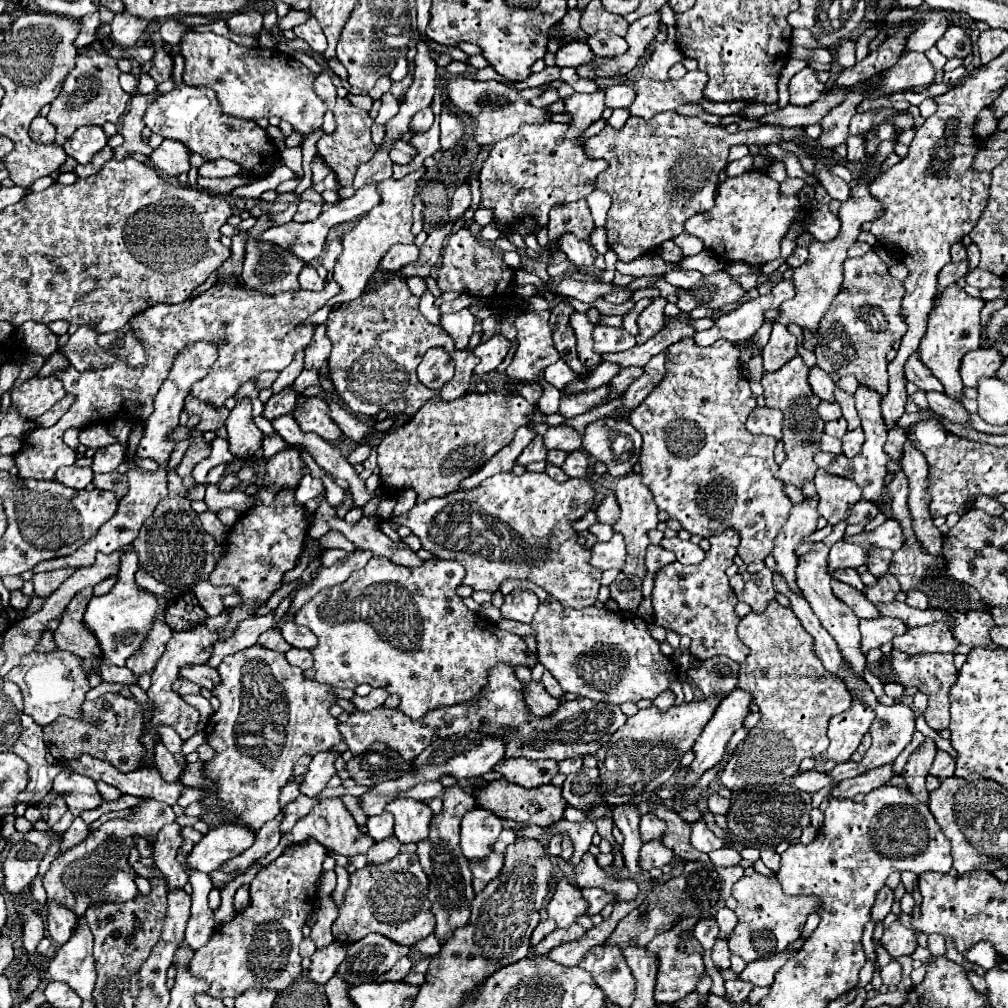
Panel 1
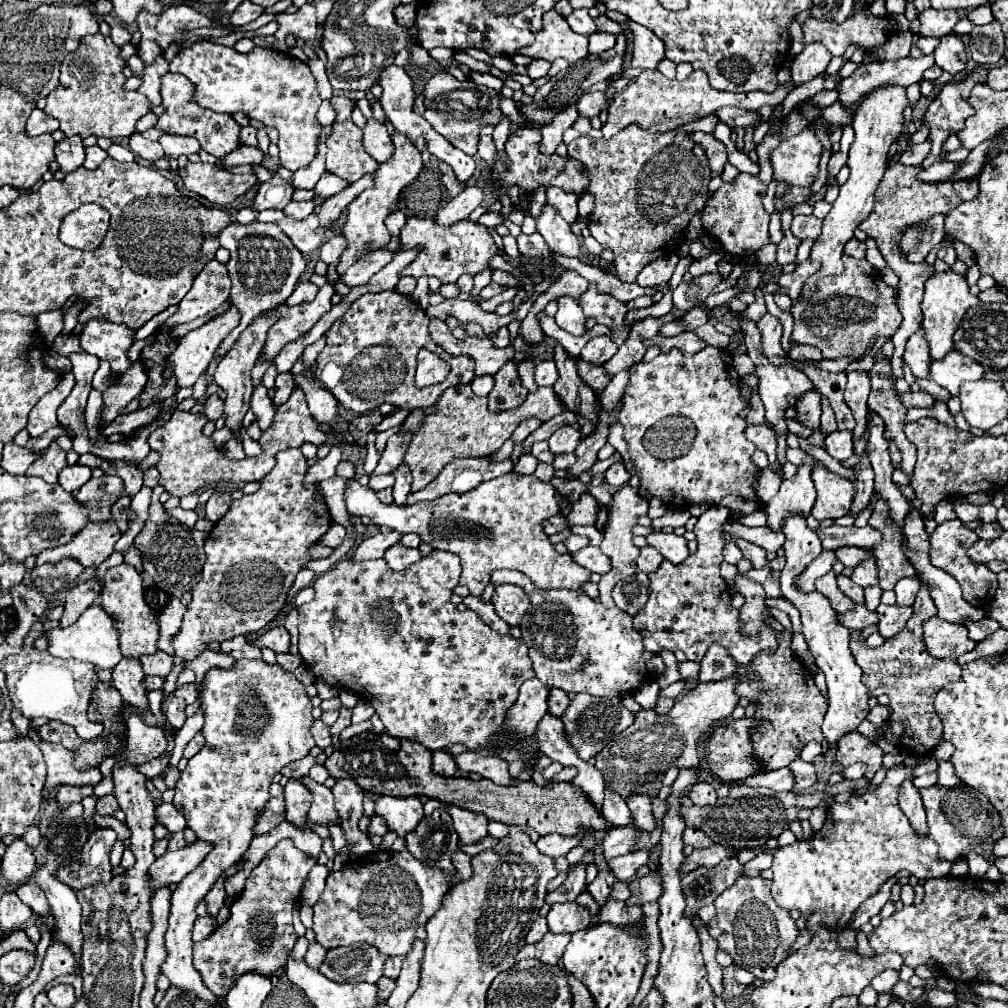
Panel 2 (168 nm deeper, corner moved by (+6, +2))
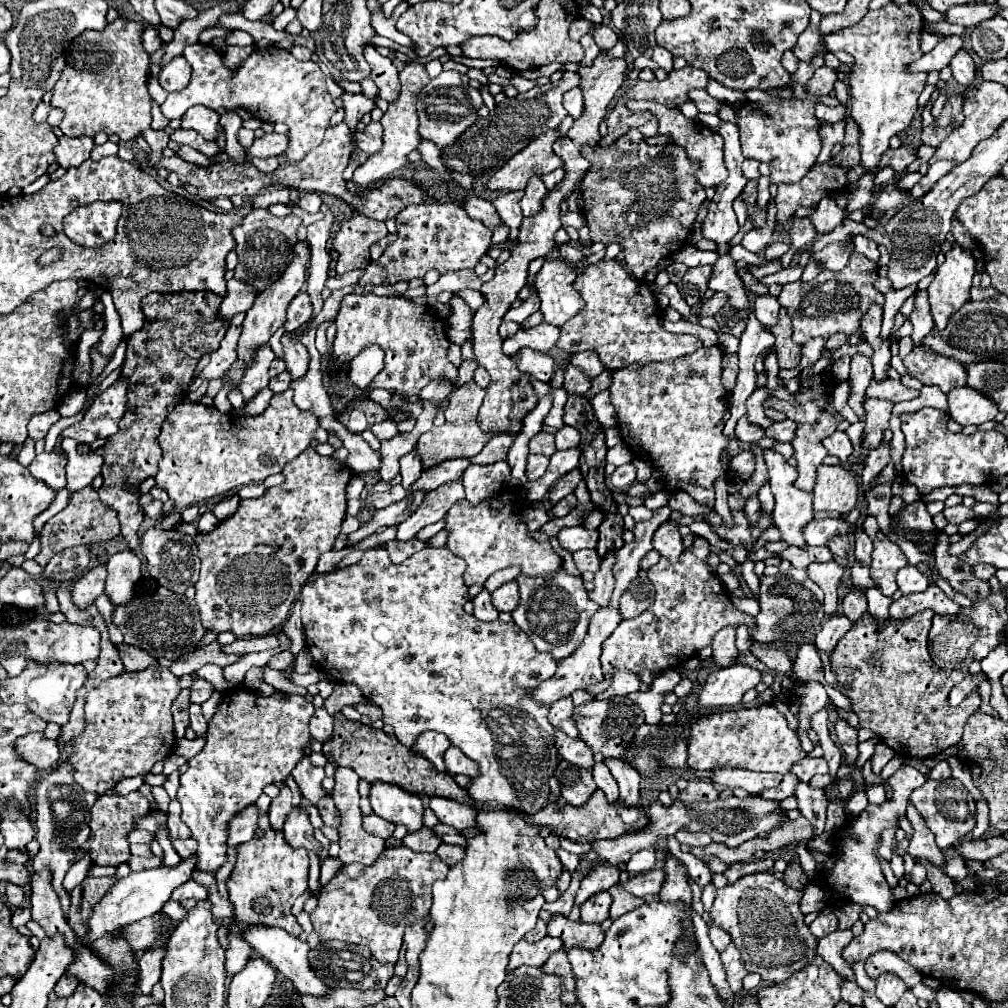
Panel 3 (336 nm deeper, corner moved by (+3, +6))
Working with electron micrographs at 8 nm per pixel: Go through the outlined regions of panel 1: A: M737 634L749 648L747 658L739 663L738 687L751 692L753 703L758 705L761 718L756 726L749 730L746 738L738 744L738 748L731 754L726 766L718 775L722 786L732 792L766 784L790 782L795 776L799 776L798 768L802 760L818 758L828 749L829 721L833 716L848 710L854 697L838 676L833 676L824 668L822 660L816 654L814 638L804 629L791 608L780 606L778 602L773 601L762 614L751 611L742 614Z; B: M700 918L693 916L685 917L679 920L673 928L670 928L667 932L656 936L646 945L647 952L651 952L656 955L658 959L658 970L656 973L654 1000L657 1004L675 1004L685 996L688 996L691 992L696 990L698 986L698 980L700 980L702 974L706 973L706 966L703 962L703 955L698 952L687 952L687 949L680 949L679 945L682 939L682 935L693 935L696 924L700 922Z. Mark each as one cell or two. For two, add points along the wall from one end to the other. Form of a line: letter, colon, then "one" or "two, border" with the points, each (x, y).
A: one
B: one

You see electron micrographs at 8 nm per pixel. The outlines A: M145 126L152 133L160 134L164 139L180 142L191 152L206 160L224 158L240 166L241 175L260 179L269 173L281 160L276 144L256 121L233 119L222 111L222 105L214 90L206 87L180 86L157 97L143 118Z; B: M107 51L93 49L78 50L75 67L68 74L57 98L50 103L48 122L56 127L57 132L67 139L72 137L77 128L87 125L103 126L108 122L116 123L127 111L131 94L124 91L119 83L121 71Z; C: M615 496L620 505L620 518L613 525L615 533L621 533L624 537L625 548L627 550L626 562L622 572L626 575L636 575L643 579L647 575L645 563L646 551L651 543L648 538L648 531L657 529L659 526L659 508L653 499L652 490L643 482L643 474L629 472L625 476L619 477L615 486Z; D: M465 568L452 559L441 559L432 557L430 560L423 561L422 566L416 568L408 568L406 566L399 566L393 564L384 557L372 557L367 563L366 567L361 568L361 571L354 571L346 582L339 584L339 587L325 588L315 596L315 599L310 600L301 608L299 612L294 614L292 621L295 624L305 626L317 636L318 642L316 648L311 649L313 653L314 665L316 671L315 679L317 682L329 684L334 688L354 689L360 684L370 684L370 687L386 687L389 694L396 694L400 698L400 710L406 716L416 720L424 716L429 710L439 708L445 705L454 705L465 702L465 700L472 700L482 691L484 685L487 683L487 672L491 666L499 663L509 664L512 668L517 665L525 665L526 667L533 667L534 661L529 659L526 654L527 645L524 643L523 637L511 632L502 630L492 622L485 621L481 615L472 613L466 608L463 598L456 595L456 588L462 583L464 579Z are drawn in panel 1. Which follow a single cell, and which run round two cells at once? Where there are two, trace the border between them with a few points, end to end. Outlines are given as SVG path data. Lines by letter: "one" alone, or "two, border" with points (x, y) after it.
A: one
B: one
C: one
D: one

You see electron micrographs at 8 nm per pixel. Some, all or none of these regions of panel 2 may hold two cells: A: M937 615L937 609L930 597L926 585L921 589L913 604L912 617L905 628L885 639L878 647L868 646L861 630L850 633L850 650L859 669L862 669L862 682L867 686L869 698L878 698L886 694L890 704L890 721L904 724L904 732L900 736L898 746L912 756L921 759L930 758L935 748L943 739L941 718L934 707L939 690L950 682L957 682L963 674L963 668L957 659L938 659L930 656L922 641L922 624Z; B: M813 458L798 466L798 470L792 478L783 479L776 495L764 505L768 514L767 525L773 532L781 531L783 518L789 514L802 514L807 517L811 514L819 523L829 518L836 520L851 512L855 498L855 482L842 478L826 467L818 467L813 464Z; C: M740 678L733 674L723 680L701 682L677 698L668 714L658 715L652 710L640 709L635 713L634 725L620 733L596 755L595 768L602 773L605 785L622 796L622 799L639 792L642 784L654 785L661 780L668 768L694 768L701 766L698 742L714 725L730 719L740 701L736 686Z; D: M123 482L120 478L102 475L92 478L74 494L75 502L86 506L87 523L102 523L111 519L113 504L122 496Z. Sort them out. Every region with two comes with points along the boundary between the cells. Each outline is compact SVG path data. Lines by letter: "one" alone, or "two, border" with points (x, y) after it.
A: one
B: two, border (815, 467), (810, 472), (816, 492), (810, 510), (811, 513)
C: one
D: one

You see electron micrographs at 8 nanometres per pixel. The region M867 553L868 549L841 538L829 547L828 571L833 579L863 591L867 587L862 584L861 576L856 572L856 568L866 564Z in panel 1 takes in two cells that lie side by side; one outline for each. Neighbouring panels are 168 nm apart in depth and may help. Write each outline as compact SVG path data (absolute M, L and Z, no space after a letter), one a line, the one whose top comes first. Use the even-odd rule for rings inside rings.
M839 539L829 547L828 571L835 573L839 568L856 569L866 564L868 549L859 544L851 544L844 539Z
M849 567L839 568L838 570L835 570L835 573L831 573L831 575L833 576L833 579L840 580L848 585L852 585L860 591L863 591L867 588L864 586L864 584L862 584L863 582L860 579L861 576L858 572L856 572L856 569Z

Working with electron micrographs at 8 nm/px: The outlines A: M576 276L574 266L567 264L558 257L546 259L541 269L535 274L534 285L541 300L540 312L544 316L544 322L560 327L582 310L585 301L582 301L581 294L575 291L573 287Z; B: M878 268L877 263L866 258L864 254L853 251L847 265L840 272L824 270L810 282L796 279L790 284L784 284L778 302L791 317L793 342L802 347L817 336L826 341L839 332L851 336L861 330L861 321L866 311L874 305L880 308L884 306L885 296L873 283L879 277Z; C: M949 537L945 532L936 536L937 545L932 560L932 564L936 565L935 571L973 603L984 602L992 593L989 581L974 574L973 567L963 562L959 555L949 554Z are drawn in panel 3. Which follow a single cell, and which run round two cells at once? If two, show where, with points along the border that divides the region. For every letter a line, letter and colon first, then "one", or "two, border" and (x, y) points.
A: one
B: one
C: one

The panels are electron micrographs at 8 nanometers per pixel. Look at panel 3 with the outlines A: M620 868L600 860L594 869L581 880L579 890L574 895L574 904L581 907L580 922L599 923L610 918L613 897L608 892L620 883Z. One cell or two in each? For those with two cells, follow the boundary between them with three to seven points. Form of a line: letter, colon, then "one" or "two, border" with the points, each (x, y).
A: two, border (608, 890), (602, 889), (579, 904)

